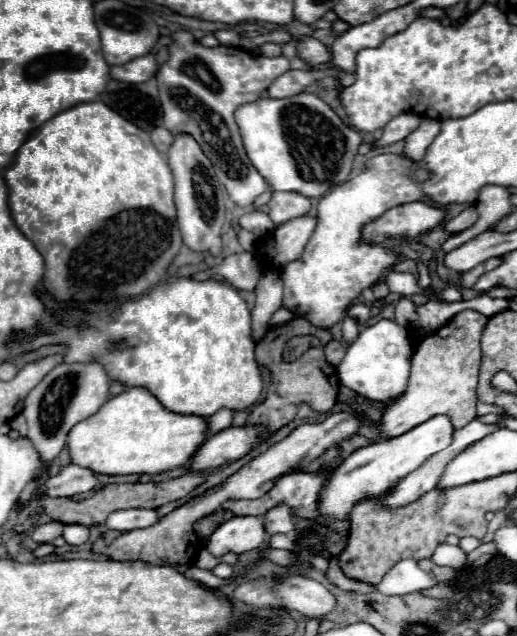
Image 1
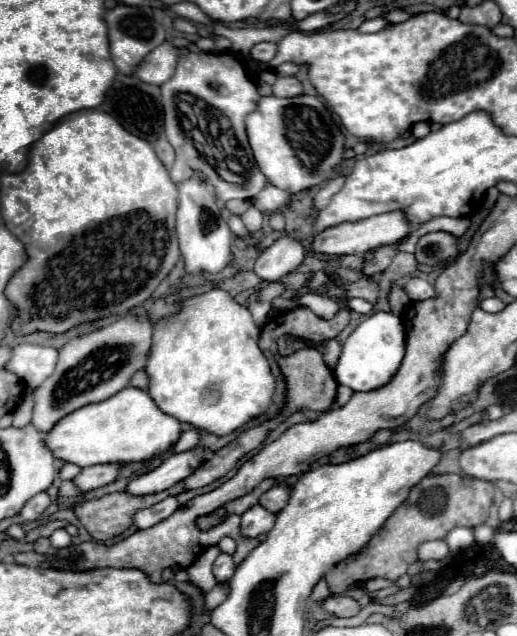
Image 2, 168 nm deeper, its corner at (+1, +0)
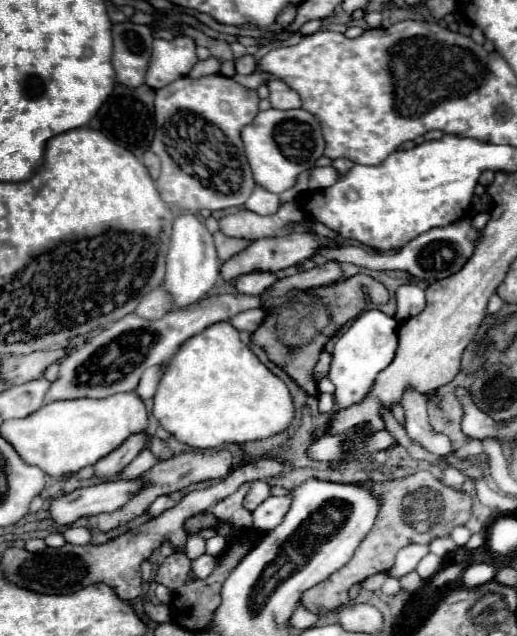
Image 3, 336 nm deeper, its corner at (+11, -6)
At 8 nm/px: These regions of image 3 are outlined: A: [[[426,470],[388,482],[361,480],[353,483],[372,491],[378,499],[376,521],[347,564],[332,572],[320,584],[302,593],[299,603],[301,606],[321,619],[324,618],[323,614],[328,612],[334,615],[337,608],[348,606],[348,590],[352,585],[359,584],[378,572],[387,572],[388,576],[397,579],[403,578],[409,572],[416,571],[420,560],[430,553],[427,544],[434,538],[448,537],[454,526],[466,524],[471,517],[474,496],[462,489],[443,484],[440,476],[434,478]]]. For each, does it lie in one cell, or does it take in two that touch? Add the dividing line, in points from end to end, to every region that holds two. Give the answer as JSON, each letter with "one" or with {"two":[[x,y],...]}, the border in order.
{"A":{"two":[[426,545],[419,543],[405,545],[395,554],[391,567],[386,571]]}}

